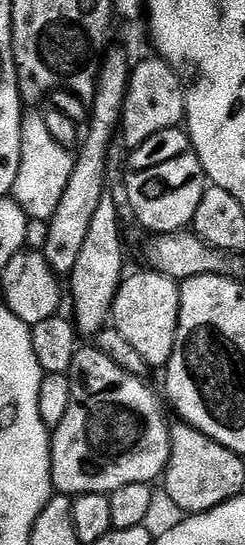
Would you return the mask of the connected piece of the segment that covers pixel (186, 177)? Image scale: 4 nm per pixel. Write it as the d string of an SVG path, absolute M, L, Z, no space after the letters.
M179 126L154 133L131 148L128 167L132 172L124 179L124 195L136 219L156 235L173 235L193 222L204 196L206 176L200 158L192 147L187 130Z

